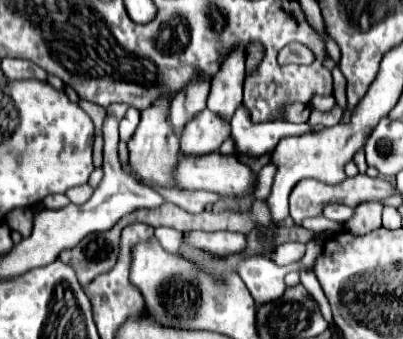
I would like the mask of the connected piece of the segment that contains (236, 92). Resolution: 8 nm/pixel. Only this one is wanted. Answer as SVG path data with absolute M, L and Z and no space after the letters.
M236 45L222 61L220 71L212 79L212 89L208 95L208 109L216 111L220 117L232 119L230 115L242 103L244 85L244 47Z

